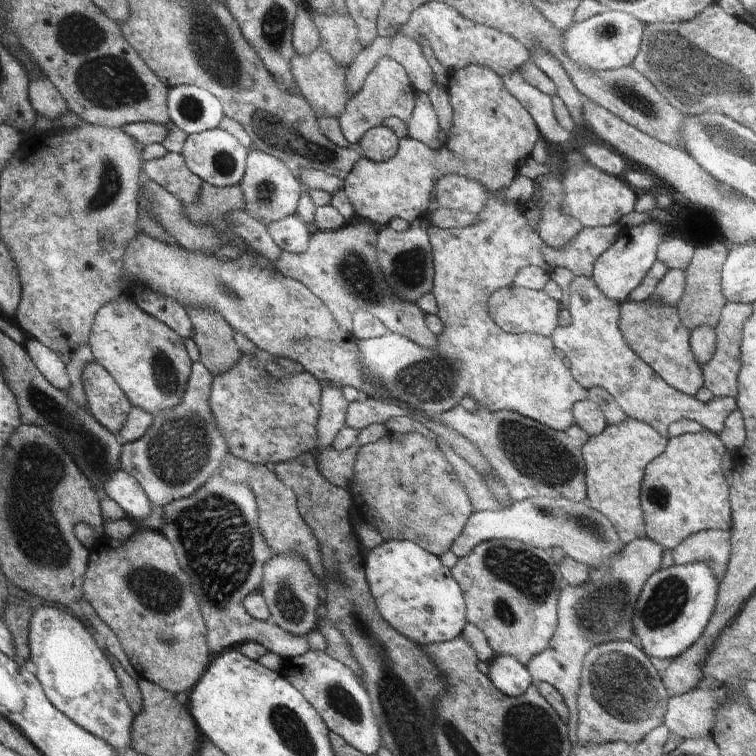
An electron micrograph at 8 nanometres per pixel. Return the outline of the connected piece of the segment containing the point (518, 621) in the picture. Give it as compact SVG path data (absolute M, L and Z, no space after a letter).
M490 539L477 544L468 556L460 557L455 566L451 569L451 575L462 589L467 622L478 627L486 635L488 644L496 655L513 656L526 667L531 656L542 652L547 647L549 639L554 634L555 628L557 627L557 600L559 599L562 587L567 583L559 571L559 566L553 561L553 552L527 545L522 541L515 541L512 539Z

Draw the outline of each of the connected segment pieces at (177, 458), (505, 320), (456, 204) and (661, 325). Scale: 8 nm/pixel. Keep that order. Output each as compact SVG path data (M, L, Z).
M199 361L193 362L191 369L182 402L169 411L154 415L142 438L121 445L121 469L138 481L154 508L141 520L142 524L131 522L136 530L160 530L163 525L162 507L192 496L202 488L217 474L222 457L229 452L209 407L213 374Z
M508 285L496 290L489 296L490 318L507 333L532 333L551 337L554 329L559 325L560 302L550 298L543 290Z
M458 175L442 177L434 192L440 207L475 215L485 207L487 199L487 192L479 182Z
M652 299L642 302L626 300L619 306L619 327L627 345L647 362L662 380L672 388L694 397L704 386L704 377L691 349L690 332L682 324L677 308L678 306L655 303Z

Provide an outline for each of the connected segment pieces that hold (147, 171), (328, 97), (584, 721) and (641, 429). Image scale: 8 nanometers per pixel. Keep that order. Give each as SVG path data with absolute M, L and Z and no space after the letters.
M168 153L164 158L142 164L141 170L146 179L158 183L184 205L199 202L203 180L189 172L181 154Z
M319 46L308 56L295 55L290 61L291 73L297 84L297 90L313 108L316 116L338 118L343 113L348 99L352 95L347 87L347 68L338 64L329 52Z
M614 641L591 648L585 656L581 672L581 687L577 698L577 739L581 745L601 745L609 742L639 743L652 729L664 722L670 700L669 690L652 665L650 657L628 641Z
M628 416L623 423L608 425L602 434L589 437L582 445L587 505L608 518L625 545L635 539L648 537L640 500L641 486L646 465L660 456L666 445L667 440L655 428Z

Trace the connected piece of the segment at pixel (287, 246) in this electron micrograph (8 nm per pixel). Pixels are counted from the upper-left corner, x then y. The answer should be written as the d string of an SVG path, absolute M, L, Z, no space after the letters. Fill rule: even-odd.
M296 214L266 225L272 240L282 251L300 254L309 247L311 235L308 233L308 226Z

